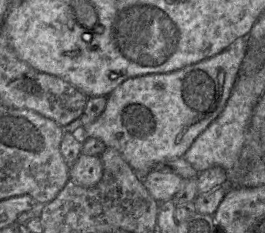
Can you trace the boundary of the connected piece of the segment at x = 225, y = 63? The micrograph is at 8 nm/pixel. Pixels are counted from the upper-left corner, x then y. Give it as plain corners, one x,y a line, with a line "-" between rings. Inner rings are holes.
241,37
222,52
181,69
126,79
107,96
102,114
83,128
85,135
116,149
141,177
160,162
183,157
198,135
223,111
242,70
247,50
248,37

